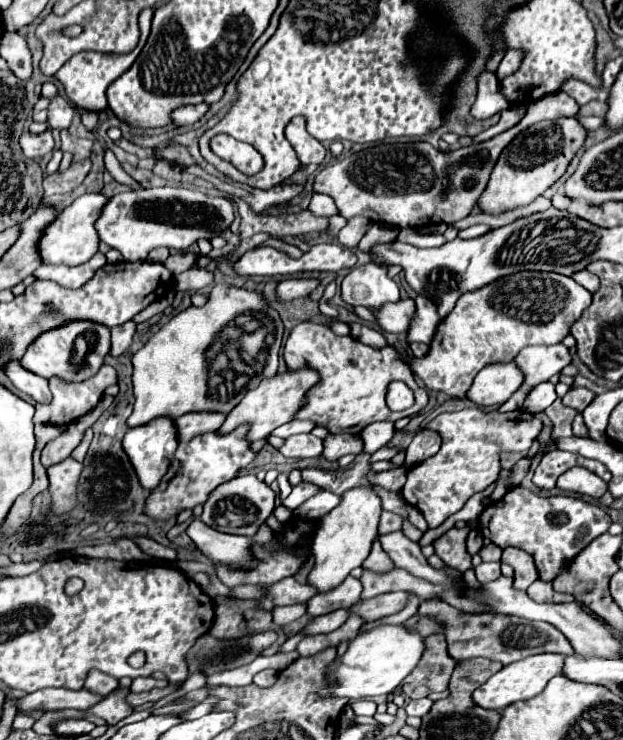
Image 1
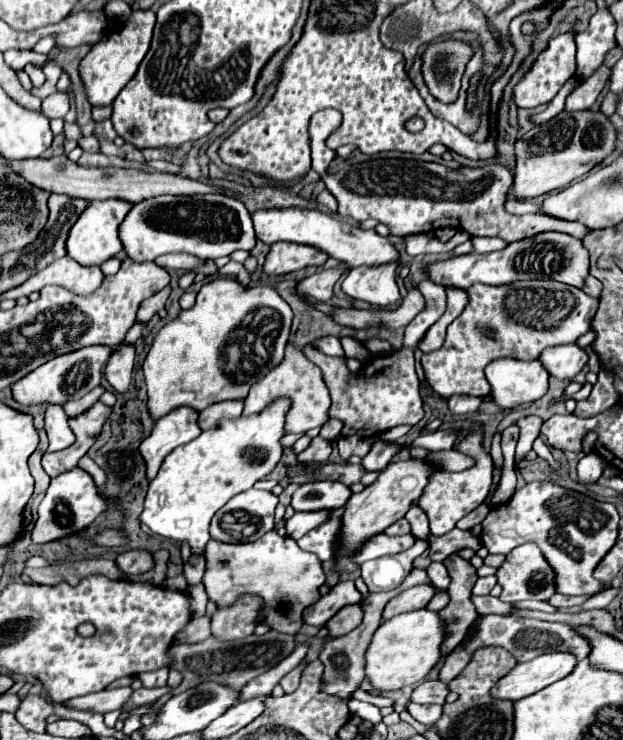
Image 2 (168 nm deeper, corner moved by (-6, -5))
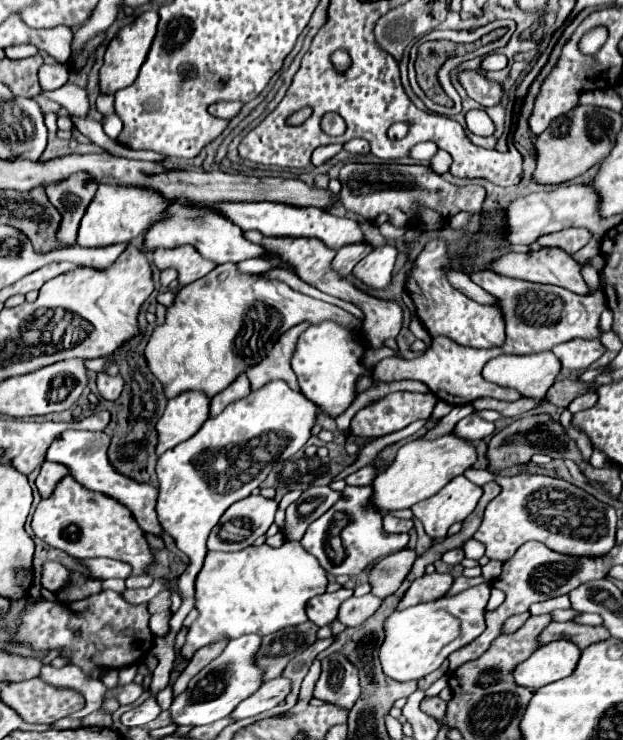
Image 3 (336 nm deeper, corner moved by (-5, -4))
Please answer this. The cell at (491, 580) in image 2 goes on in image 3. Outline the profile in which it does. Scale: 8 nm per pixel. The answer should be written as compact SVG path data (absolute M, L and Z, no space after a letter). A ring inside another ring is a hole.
M479 584L455 596L443 596L435 602L423 602L405 610L395 610L387 622L387 638L379 648L383 672L397 680L419 680L437 670L451 652L471 644L485 630L485 606L489 600L489 584Z

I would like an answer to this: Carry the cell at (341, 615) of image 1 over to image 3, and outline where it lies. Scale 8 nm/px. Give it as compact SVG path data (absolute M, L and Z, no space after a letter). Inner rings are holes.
M365 594L365 596L361 596L361 598L351 596L349 600L343 602L337 620L341 620L345 626L359 626L359 624L363 624L373 612L379 610L381 602L383 602L383 600L377 598L377 596L373 596L373 594Z

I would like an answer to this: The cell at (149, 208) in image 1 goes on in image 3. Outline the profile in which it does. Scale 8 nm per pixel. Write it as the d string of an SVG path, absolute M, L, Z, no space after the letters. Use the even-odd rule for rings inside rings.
M175 204L169 210L169 216L155 226L149 228L145 246L155 250L159 246L171 248L171 246L181 246L181 244L191 244L199 250L199 254L215 264L225 264L225 262L243 262L249 258L277 258L273 252L265 252L263 246L253 244L243 238L243 230L239 230L235 224L231 224L227 218L223 218L217 212L211 212L209 208L195 208L195 206L181 206Z

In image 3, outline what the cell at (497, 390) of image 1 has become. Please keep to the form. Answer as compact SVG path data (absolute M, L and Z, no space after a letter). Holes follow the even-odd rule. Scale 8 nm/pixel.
M553 352L527 356L497 356L483 368L483 378L497 386L509 386L529 398L543 398L561 372Z

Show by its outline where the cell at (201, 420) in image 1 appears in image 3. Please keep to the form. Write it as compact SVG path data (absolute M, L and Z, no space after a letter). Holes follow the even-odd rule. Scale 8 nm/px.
M239 374L235 378L235 382L229 384L229 388L225 388L223 392L219 392L215 398L211 398L211 414L209 416L217 416L219 412L223 412L223 408L227 404L231 404L233 400L239 400L239 398L245 398L249 394L249 380L245 374Z

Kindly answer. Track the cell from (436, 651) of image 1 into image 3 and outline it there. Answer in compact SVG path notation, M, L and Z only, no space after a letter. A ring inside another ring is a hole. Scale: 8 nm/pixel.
M437 696L437 698L427 698L427 700L421 702L421 708L423 708L423 712L427 712L429 716L433 716L433 718L441 724L441 720L443 720L443 716L445 716L447 702L439 700L439 696Z

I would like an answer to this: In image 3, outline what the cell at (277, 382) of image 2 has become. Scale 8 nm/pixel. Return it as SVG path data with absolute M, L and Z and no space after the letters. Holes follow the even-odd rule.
M299 324L295 328L289 328L283 336L279 336L279 340L275 342L275 346L271 348L271 352L253 368L247 370L247 376L251 380L251 390L259 390L263 388L267 382L271 380L285 380L293 390L299 390L297 386L297 376L291 370L291 352L295 350L295 342L299 338L299 334L307 328L309 324Z

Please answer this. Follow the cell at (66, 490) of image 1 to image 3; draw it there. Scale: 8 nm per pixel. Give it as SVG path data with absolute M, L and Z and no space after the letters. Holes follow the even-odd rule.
M71 476L55 488L53 496L41 500L33 514L33 532L53 548L59 548L75 558L115 558L131 566L131 576L141 576L153 564L153 550L131 512L109 496L85 490Z

